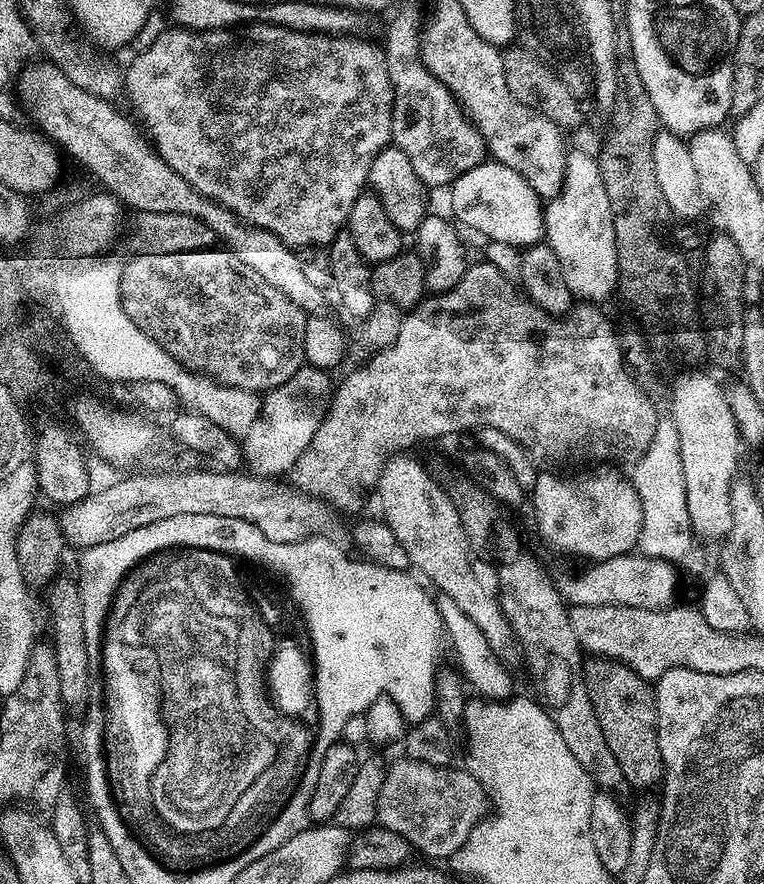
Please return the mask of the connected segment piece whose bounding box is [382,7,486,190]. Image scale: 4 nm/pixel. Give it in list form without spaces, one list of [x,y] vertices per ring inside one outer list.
[[[398,8],[391,13],[392,21],[382,39],[386,70],[392,83],[391,143],[402,150],[406,158],[410,158],[418,178],[422,178],[429,189],[447,189],[459,176],[466,174],[466,170],[484,163],[484,139],[460,107],[460,101],[454,99],[452,91],[441,80],[434,78],[422,62],[422,12],[420,16],[416,8]]]

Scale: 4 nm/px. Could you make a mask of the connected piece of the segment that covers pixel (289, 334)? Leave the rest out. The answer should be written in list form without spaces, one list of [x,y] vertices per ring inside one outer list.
[[[213,246],[174,254],[141,252],[128,259],[132,260],[120,268],[120,302],[126,318],[130,318],[130,322],[134,322],[134,326],[151,340],[158,342],[158,346],[162,346],[162,350],[166,350],[166,354],[173,356],[187,371],[259,394],[283,388],[299,373],[305,363],[302,350],[305,312],[294,306],[282,290],[254,274],[254,270],[243,264],[231,250]]]

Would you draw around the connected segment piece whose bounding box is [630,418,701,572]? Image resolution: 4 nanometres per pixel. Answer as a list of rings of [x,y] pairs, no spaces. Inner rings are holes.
[[[671,419],[657,423],[650,446],[635,461],[630,479],[642,502],[642,530],[639,551],[650,558],[675,564],[677,569],[692,572],[700,560],[698,537],[692,531],[690,512],[686,506],[686,478],[682,478],[682,450],[678,430]]]

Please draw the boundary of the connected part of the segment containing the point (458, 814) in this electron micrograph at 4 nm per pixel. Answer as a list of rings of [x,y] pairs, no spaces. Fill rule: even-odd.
[[[400,758],[396,765],[393,763],[386,774],[386,782],[382,782],[382,794],[378,794],[376,819],[379,827],[402,834],[402,838],[406,838],[406,842],[410,842],[419,855],[421,852],[424,856],[453,856],[464,845],[466,838],[470,838],[470,830],[474,830],[474,826],[485,819],[490,808],[488,794],[478,778],[474,778],[463,767],[456,767],[430,766],[407,758]]]

